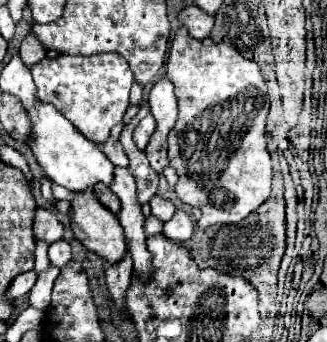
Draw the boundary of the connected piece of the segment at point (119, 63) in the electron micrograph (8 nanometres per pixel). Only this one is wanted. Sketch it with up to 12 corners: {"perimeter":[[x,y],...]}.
{"perimeter":[[119,54],[44,58],[35,98],[103,144],[129,108]]}

